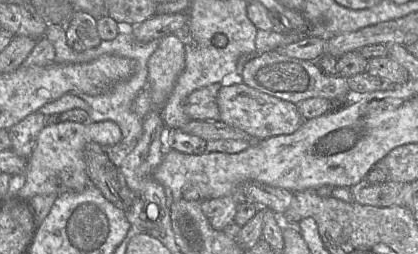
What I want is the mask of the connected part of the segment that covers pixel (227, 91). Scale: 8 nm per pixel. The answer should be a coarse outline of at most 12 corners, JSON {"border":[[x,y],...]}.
{"border":[[237,79],[222,83],[220,121],[255,141],[292,134],[296,104]]}

